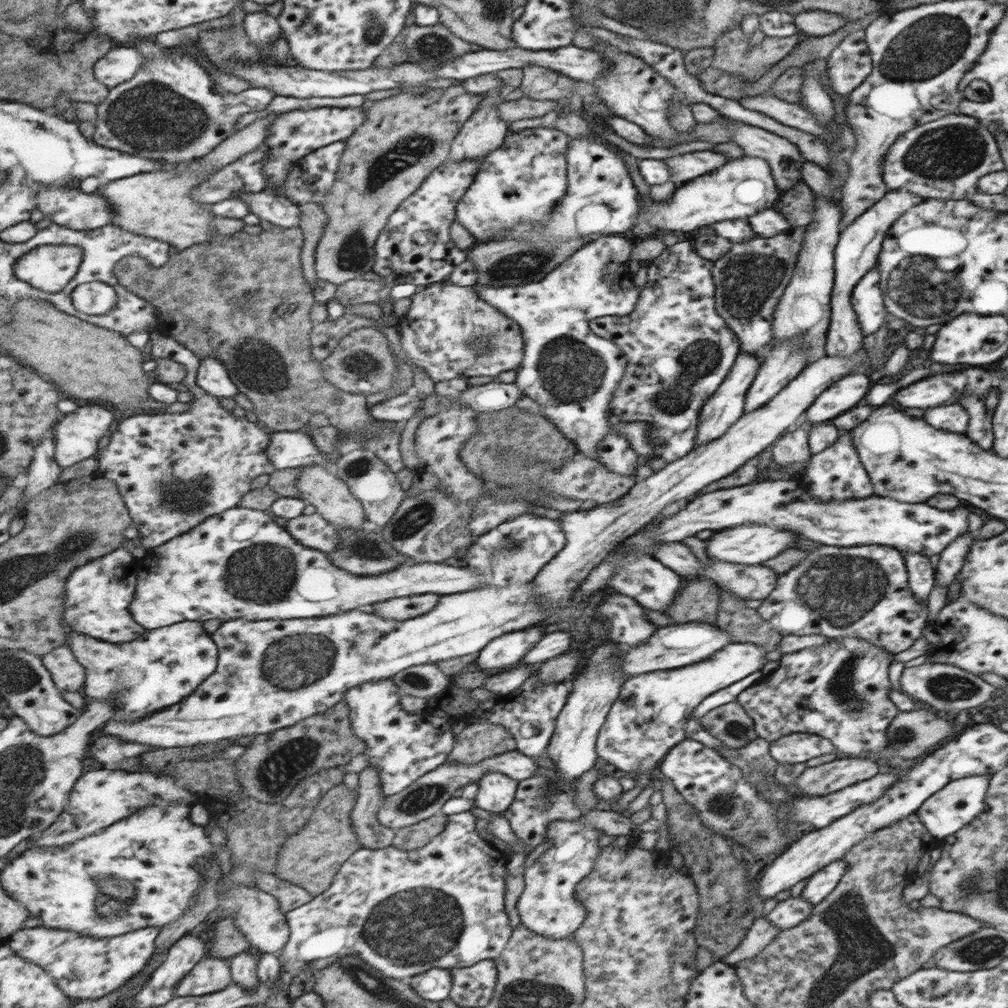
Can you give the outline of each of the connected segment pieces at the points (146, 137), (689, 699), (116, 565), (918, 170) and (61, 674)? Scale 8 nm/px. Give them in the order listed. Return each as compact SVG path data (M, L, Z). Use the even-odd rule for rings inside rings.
M152 38L131 47L145 57L145 68L134 80L111 89L107 100L97 106L93 139L110 149L163 164L199 160L235 132L233 126L239 116L265 110L279 96L273 89L254 87L239 94L215 94L211 76L194 58L169 54Z
M731 643L693 665L637 674L623 681L617 700L610 706L605 724L598 730L595 745L599 758L614 766L619 776L630 777L635 774L635 784L628 791L621 792L612 809L623 815L628 814L627 806L643 788L652 784L647 772L685 738L686 721L693 710L710 694L731 686L751 673L759 672L767 662L763 658L765 653L757 645Z
M119 547L111 554L75 570L67 582L67 594L70 595L67 595L67 602L64 602L67 627L73 629L73 632L111 644L132 642L145 634L145 627L131 614L131 603L139 590L140 574L135 578L133 570L135 560L135 554Z
M948 114L931 122L917 125L899 136L889 151L883 155L881 170L883 180L889 189L905 189L923 199L959 200L968 198L976 191L978 178L1004 170L1002 156L989 127L983 126L976 118L959 114Z
M67 645L59 646L42 657L61 692L77 692L86 683L86 668Z

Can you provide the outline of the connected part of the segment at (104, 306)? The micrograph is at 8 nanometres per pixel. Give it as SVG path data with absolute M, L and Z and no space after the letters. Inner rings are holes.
M88 282L79 285L73 292L75 309L93 316L107 315L117 307L118 294L113 286L101 282Z

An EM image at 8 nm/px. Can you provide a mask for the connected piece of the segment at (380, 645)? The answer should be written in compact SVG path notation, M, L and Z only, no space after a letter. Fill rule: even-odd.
M530 581L503 588L483 586L470 591L439 595L436 605L429 612L407 620L383 618L362 608L332 614L329 618L293 618L291 622L231 620L223 623L213 634L219 647L218 668L191 696L178 702L177 706L170 706L171 710L162 710L147 718L110 720L103 726L103 731L121 739L129 738L133 742L153 744L157 748L183 748L269 734L334 708L346 698L346 693L351 688L366 682L385 681L410 666L451 660L465 654L478 654L501 635L539 623L547 612L538 608L532 596L533 589Z

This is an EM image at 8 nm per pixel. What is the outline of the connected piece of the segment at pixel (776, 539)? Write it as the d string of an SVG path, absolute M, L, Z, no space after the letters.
M745 523L731 529L717 531L713 534L713 536L706 540L707 548L705 548L705 554L707 559L711 559L711 561L731 563L733 565L759 565L761 562L765 562L765 560L775 558L779 552L789 550L789 546L797 540L795 536L797 536L795 533L777 529L777 527L769 528L769 526Z

